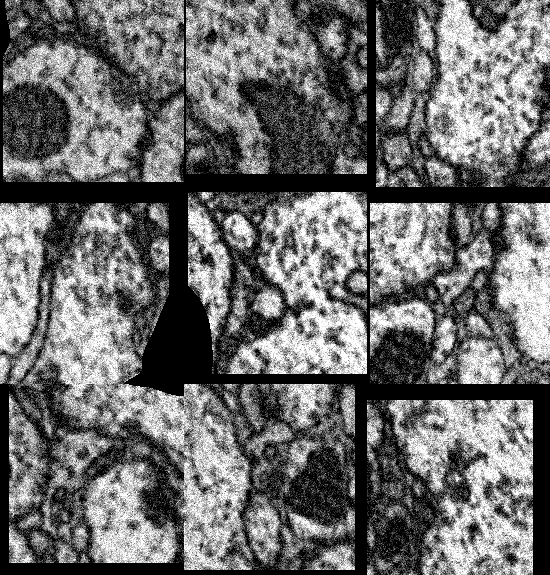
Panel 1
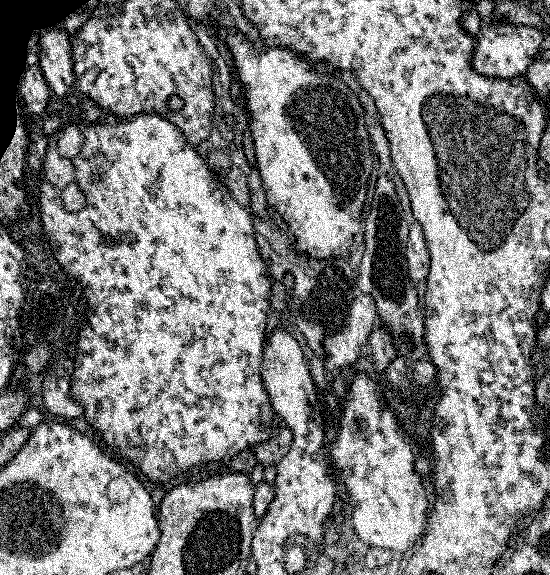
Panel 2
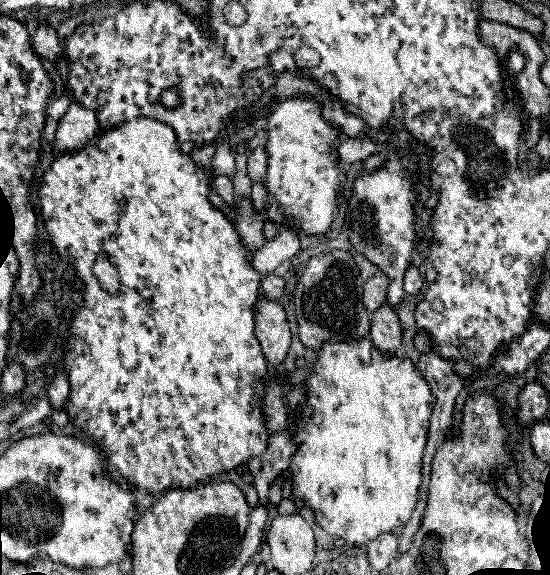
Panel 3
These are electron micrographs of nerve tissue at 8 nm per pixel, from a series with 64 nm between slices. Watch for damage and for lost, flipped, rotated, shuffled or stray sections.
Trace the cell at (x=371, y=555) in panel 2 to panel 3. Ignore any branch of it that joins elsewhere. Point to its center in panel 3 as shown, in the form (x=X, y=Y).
(x=383, y=551)

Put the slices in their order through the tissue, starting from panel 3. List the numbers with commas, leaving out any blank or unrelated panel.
3, 1, 2

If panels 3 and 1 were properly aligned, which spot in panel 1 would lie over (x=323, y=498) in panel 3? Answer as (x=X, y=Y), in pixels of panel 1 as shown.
(x=509, y=317)

